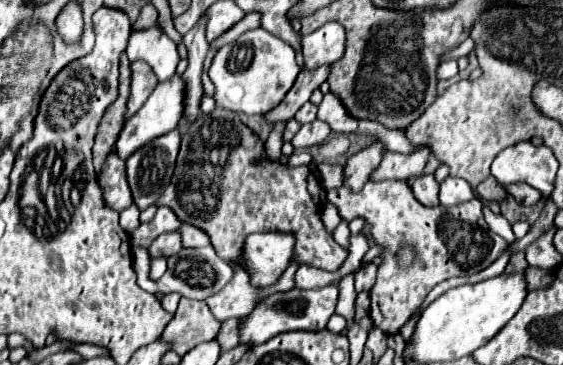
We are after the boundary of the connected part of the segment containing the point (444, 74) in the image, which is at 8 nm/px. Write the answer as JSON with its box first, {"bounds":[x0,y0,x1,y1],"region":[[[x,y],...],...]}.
{"bounds":[437,60,458,80],"region":[[[449,60],[448,62],[442,62],[437,70],[438,80],[446,80],[458,73],[458,64],[456,60]]]}

